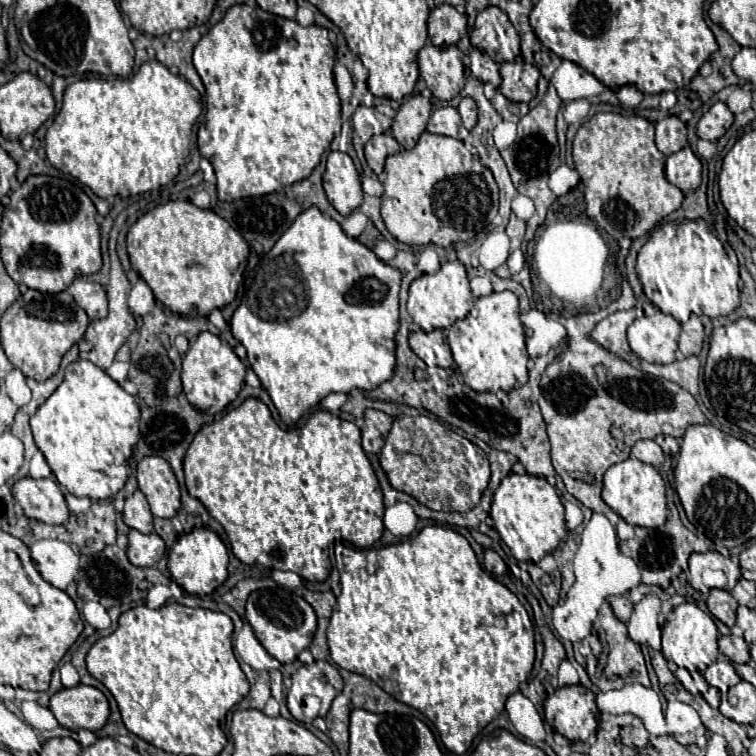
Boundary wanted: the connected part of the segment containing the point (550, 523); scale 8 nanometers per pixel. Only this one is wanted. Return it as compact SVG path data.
M531 474L505 476L493 496L489 514L493 518L493 528L499 532L501 540L509 546L511 556L517 560L537 564L545 554L553 552L569 536L565 530L565 510L555 488L545 478Z

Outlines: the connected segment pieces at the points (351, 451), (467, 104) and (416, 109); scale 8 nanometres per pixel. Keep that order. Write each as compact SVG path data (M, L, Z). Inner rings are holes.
M247 398L239 408L233 408L229 410L221 420L217 422L211 422L211 424L205 424L193 438L191 446L187 448L185 452L185 460L183 460L183 472L185 472L185 486L187 486L187 492L189 496L197 498L205 508L207 512L225 528L225 534L231 542L231 550L233 554L243 562L243 564L261 564L265 568L271 568L271 570L291 570L295 574L299 574L303 580L311 580L311 582L323 582L327 580L331 568L330 553L331 546L335 542L345 541L349 544L353 544L355 548L369 548L373 546L381 534L383 534L383 492L379 488L379 482L377 482L377 476L373 472L373 466L369 464L363 448L361 448L361 432L359 428L353 424L353 422L347 422L347 420L341 420L333 414L329 414L327 410L321 410L321 412L315 412L303 428L299 430L293 430L293 432L285 432L281 430L269 408L257 400L257 398Z
M461 98L459 102L459 114L461 114L461 120L463 120L463 126L467 130L471 130L475 124L477 124L477 104L473 98Z
M417 94L401 104L399 112L393 118L391 134L403 148L413 148L419 136L425 132L431 118L431 102Z

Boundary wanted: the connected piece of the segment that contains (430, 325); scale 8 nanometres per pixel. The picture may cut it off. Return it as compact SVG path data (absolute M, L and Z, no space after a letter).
M459 260L445 262L439 272L435 274L421 274L417 280L409 286L409 300L407 300L407 312L411 314L413 322L421 326L425 332L431 332L435 328L447 330L453 326L455 320L465 318L473 308L473 294L469 288L469 278L465 272L465 266Z

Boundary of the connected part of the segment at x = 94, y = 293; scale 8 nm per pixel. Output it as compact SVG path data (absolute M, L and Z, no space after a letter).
M75 278L67 292L75 298L75 302L87 312L89 320L107 316L107 294L101 284L91 282L87 278Z

